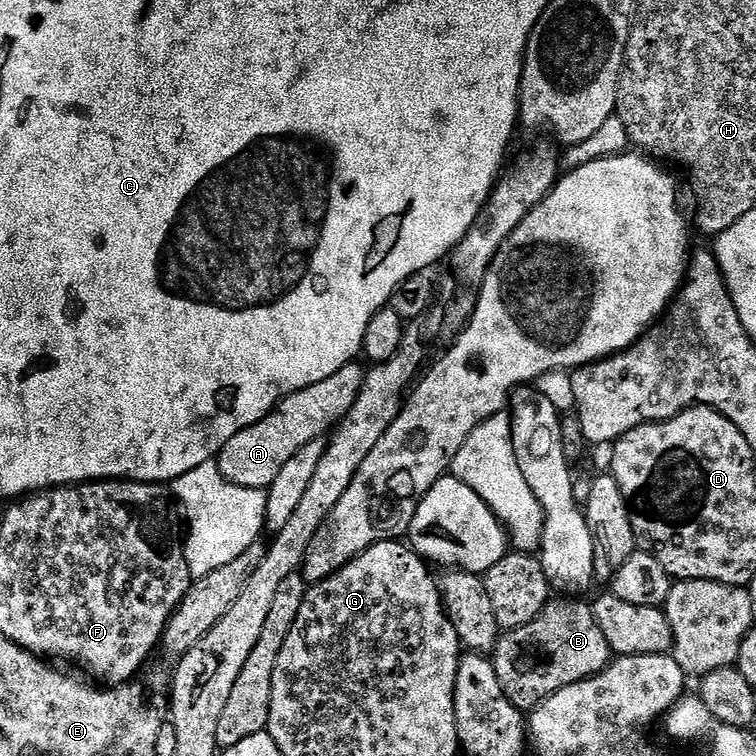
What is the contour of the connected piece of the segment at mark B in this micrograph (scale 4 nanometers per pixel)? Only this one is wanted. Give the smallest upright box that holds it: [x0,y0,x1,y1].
[490,598,614,714]

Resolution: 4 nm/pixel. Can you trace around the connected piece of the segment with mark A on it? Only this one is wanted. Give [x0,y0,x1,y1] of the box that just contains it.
[218,362,365,489]

